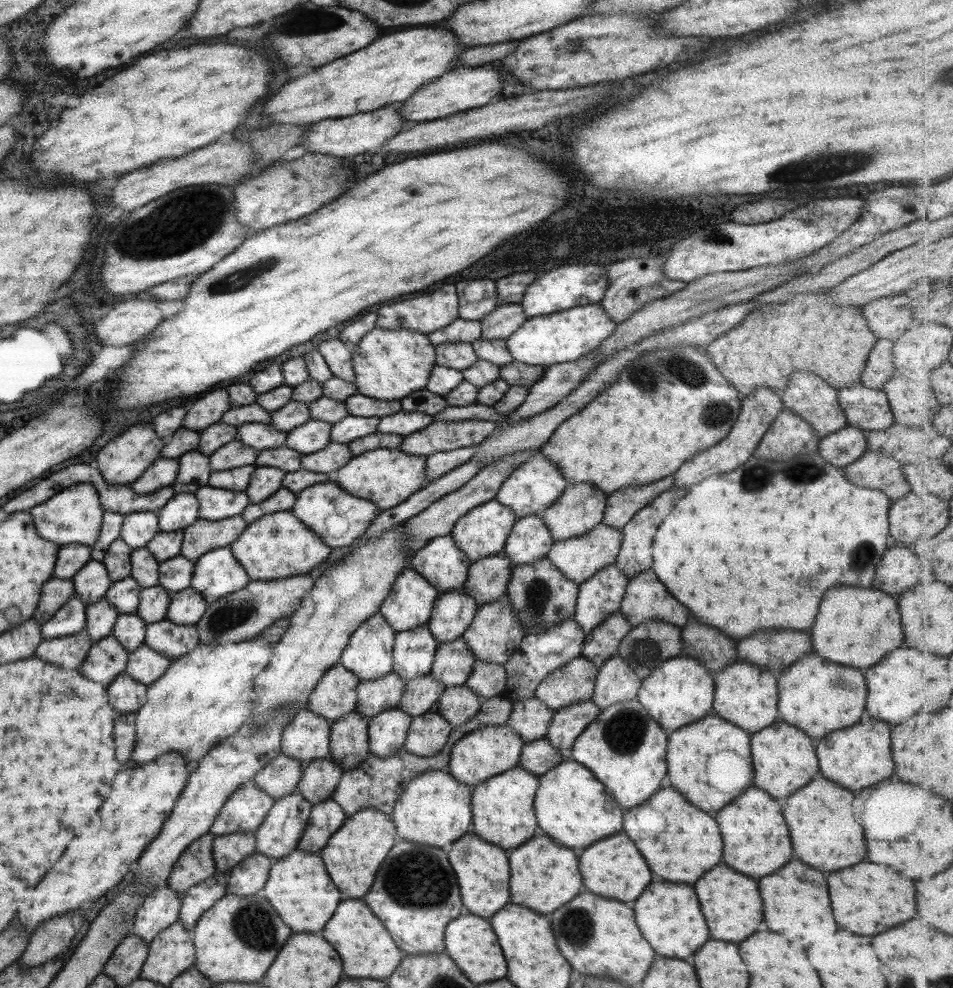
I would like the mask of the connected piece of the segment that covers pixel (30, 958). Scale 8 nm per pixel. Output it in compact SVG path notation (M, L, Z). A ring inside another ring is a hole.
M69 910L61 916L53 916L35 926L30 933L26 950L17 960L23 970L57 957L70 944L74 944L78 933L72 926L71 914L72 911Z

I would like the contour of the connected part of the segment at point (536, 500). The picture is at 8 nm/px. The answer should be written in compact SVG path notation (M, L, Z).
M535 453L533 457L529 457L509 473L509 476L501 483L494 499L511 509L518 519L522 516L541 514L559 498L565 487L565 479L561 471L555 467L555 463L551 463L543 453Z

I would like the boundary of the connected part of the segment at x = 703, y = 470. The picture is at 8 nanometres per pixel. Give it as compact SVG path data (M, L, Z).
M757 389L753 393L749 393L747 397L740 400L740 411L730 428L730 431L717 444L699 452L695 458L691 458L677 468L673 475L673 487L688 488L693 484L697 484L699 480L707 478L712 474L721 474L729 472L737 466L743 464L755 450L759 440L764 435L764 432L771 425L771 421L783 410L780 395L773 389Z

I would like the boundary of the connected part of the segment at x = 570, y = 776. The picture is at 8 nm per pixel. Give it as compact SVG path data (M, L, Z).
M573 760L562 761L555 765L555 768L544 772L538 777L533 806L538 833L547 834L555 843L567 846L567 848L585 848L585 846L593 844L596 840L610 837L617 830L621 830L623 808L613 799L613 795L605 789L605 786L591 774L591 771Z

